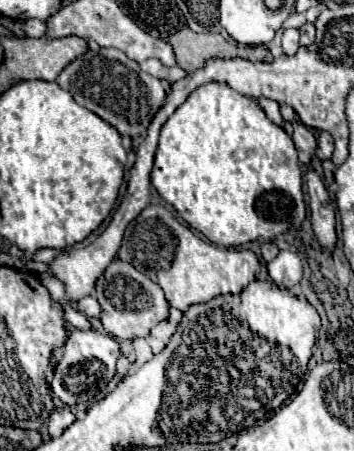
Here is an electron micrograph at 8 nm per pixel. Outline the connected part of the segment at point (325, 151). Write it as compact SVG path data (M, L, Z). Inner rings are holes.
M325 131L319 133L315 155L317 155L321 161L323 161L323 159L331 159L331 155L333 155L333 139L331 139L329 133L325 133Z

